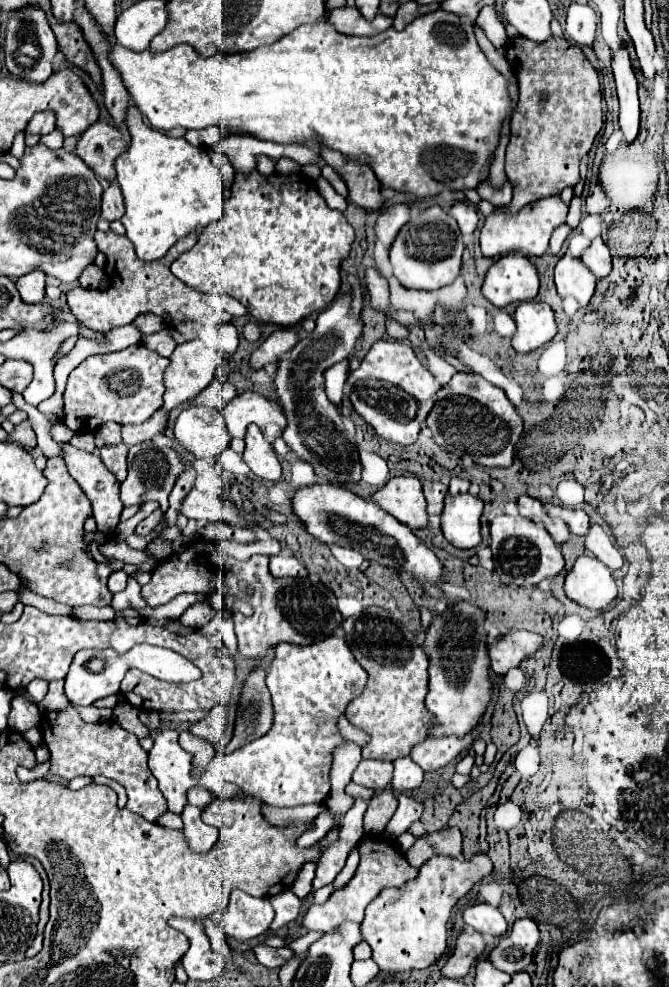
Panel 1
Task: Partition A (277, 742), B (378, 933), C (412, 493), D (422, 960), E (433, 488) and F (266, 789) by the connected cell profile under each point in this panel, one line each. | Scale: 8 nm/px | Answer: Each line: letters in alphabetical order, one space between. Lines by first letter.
A F
B D
C
E

